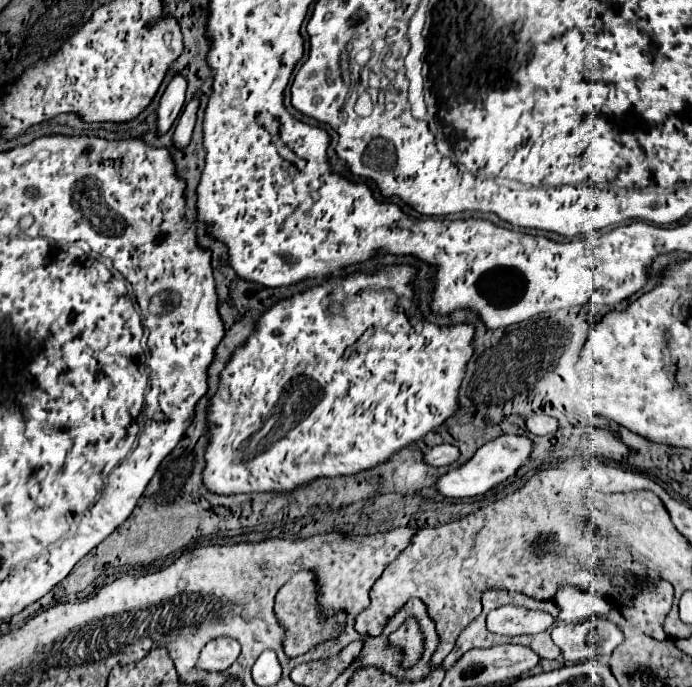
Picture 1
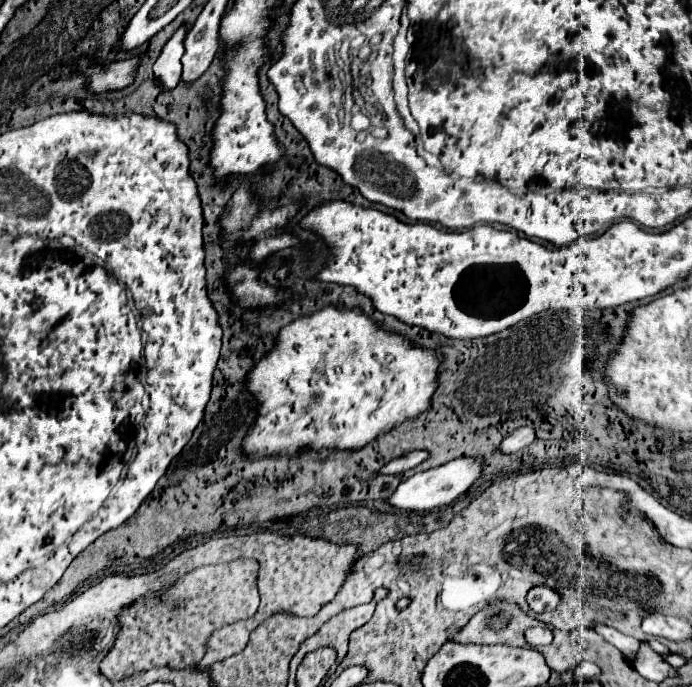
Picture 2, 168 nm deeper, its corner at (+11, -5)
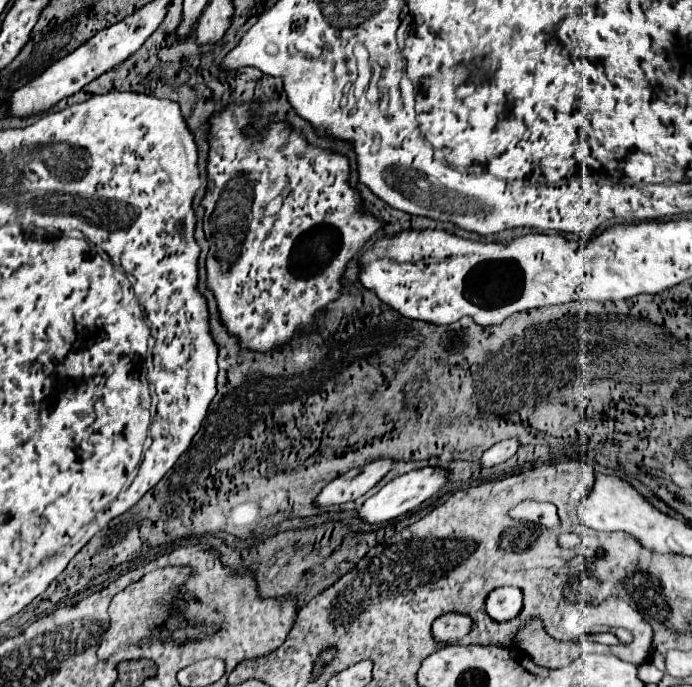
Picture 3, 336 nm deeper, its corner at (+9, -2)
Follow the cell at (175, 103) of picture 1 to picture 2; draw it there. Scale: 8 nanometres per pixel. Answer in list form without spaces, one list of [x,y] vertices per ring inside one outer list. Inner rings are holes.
[[[182,24],[172,34],[172,38],[164,44],[158,60],[154,62],[154,74],[164,88],[172,88],[172,86],[176,88],[176,84],[180,82],[180,74],[182,74],[180,58],[184,54],[184,40],[186,40],[188,30],[190,28],[186,24]]]

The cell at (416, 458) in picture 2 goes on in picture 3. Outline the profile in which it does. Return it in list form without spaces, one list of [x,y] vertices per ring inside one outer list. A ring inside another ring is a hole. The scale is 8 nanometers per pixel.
[[[376,459],[364,467],[352,469],[334,481],[330,481],[316,499],[316,505],[340,505],[348,501],[356,501],[368,489],[372,489],[392,467],[394,459]]]

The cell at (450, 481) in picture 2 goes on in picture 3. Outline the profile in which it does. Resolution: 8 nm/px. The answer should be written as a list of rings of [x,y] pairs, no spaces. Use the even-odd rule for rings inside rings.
[[[424,467],[424,469],[414,469],[406,475],[396,477],[394,481],[386,483],[376,495],[372,495],[370,499],[364,501],[364,505],[358,509],[360,517],[366,523],[382,523],[382,521],[390,521],[396,519],[400,515],[406,515],[414,509],[418,509],[424,501],[428,501],[430,497],[434,497],[446,483],[448,483],[450,471],[442,469],[442,467]]]

